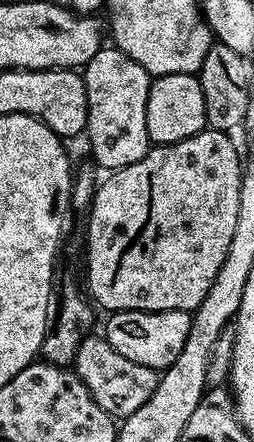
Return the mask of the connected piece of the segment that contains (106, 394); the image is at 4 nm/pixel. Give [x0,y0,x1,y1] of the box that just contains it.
[74,335,161,419]

